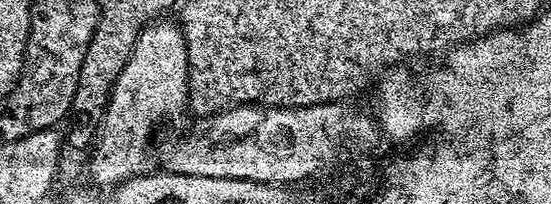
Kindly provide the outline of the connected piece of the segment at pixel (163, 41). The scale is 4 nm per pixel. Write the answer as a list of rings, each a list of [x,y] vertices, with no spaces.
[[[166,19],[147,25],[112,87],[106,113],[89,154],[88,174],[95,186],[113,187],[151,168],[150,153],[146,150],[150,145],[150,132],[161,121],[178,117],[182,108],[187,108],[189,84],[188,51],[181,28],[177,24],[169,25]]]

